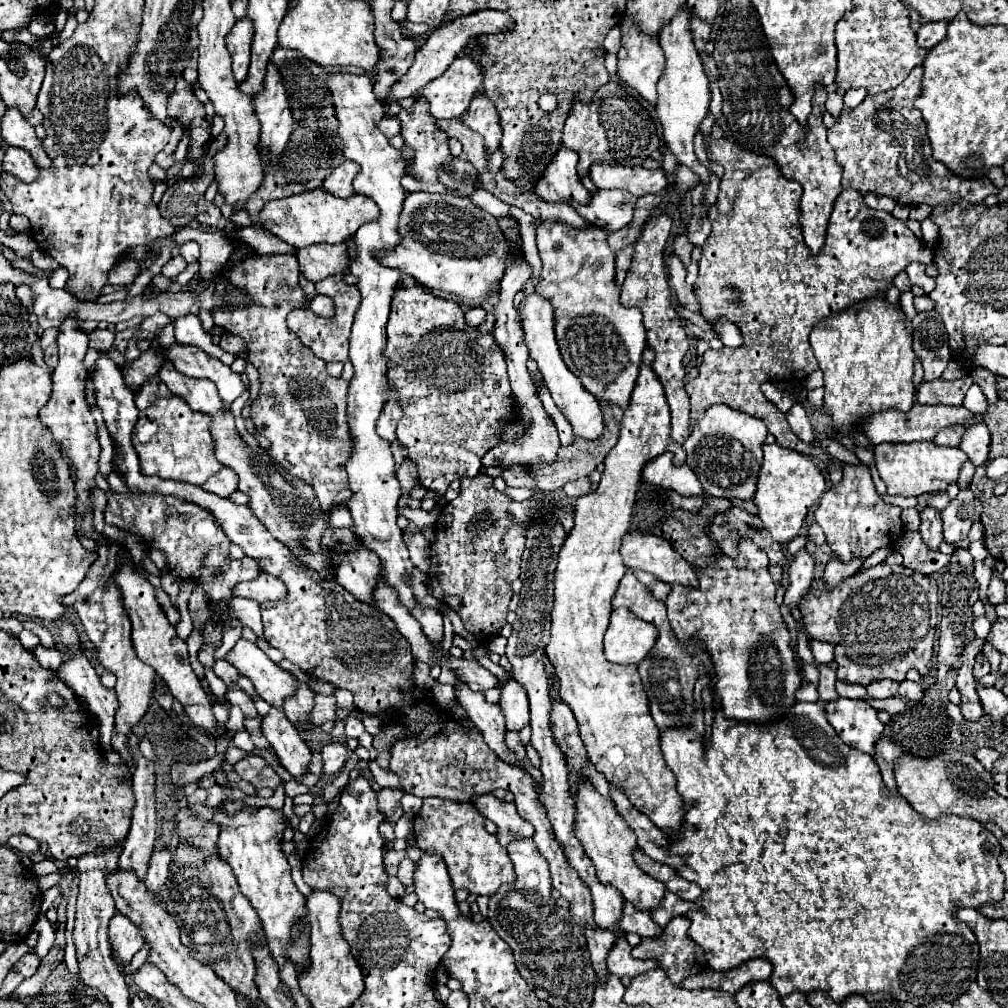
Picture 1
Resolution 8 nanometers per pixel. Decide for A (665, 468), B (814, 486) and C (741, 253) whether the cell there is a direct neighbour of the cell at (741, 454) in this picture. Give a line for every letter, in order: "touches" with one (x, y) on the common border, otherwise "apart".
A: touches (697, 477)
B: touches (759, 470)
C: touches (735, 411)

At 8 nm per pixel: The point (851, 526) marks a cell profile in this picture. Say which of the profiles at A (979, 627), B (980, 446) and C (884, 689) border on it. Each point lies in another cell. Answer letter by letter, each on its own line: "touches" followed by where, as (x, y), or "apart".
A: apart
B: apart
C: apart

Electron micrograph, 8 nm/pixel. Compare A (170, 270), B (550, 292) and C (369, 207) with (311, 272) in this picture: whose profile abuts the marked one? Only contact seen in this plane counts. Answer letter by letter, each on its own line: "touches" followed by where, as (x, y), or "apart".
A: apart
B: apart
C: touches (321, 242)

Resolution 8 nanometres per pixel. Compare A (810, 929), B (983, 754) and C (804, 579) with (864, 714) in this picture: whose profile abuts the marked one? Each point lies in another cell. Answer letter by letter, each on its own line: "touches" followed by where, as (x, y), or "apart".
A: touches (841, 738)
B: apart
C: apart

